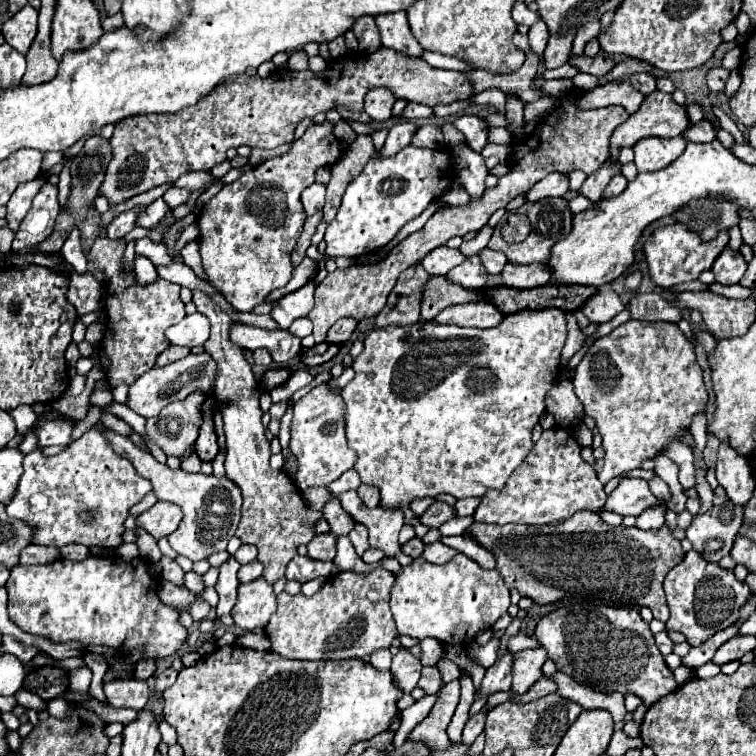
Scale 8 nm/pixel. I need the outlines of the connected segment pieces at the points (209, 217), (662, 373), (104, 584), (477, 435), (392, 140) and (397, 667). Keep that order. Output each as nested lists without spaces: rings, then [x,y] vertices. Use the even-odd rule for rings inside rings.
[[[330,122],[314,124],[314,126],[308,128],[308,132],[306,132],[300,140],[294,140],[292,150],[290,150],[288,154],[278,156],[278,158],[272,158],[272,160],[266,160],[266,162],[262,162],[260,166],[256,166],[252,172],[242,174],[242,176],[240,176],[238,180],[234,180],[232,184],[224,184],[224,188],[222,188],[216,196],[212,196],[212,198],[200,208],[196,224],[198,224],[198,230],[200,230],[198,244],[200,244],[200,256],[202,256],[204,274],[206,274],[208,282],[210,282],[218,292],[222,292],[224,298],[226,298],[236,310],[240,310],[240,312],[250,312],[250,310],[254,310],[258,304],[262,304],[272,290],[282,288],[282,286],[288,284],[288,280],[290,280],[290,276],[292,276],[292,268],[294,268],[292,262],[290,262],[290,254],[292,254],[292,250],[294,250],[294,246],[296,246],[296,242],[298,242],[298,238],[300,238],[300,234],[302,234],[302,226],[304,226],[304,220],[306,220],[304,208],[302,208],[302,204],[300,204],[300,192],[314,182],[314,172],[316,172],[316,168],[320,168],[320,166],[332,166],[336,160],[342,158],[342,154],[344,154],[344,146],[334,138],[334,134],[332,134],[332,124],[330,124]]]
[[[628,320],[608,336],[598,338],[576,366],[572,382],[576,396],[584,404],[586,416],[596,420],[596,428],[602,436],[604,468],[598,474],[602,484],[642,468],[646,460],[662,454],[672,442],[682,442],[682,434],[690,432],[694,416],[704,412],[708,404],[708,392],[704,388],[702,368],[696,362],[694,344],[670,322]]]
[[[90,556],[82,562],[58,558],[46,566],[14,566],[14,570],[10,570],[10,578],[6,582],[8,614],[20,630],[44,636],[56,644],[80,642],[82,646],[106,646],[114,652],[140,650],[142,658],[158,660],[176,654],[184,646],[188,632],[178,622],[178,614],[160,602],[156,588],[158,578],[150,574],[150,566],[142,558],[132,562],[106,556]]]
[[[558,308],[550,310],[520,310],[518,314],[506,314],[504,320],[494,328],[462,328],[446,326],[434,322],[416,322],[412,326],[386,326],[372,330],[364,340],[362,354],[354,360],[354,380],[342,390],[346,402],[346,436],[348,446],[356,452],[354,470],[360,474],[360,480],[380,490],[380,508],[384,510],[404,510],[416,498],[436,498],[438,494],[452,494],[454,498],[484,496],[488,490],[500,490],[512,470],[520,466],[526,454],[532,448],[532,428],[538,424],[540,416],[546,410],[546,396],[558,376],[560,352],[566,342],[566,318]]]
[[[400,122],[396,126],[390,128],[390,134],[386,138],[386,144],[376,152],[380,158],[388,158],[392,154],[398,154],[404,146],[410,144],[414,132],[416,132],[416,124],[414,122]]]
[[[400,646],[396,656],[392,658],[392,666],[390,666],[394,680],[398,682],[398,688],[404,690],[406,694],[410,694],[420,680],[420,670],[422,670],[422,662],[418,658],[414,658],[408,652],[408,648]]]

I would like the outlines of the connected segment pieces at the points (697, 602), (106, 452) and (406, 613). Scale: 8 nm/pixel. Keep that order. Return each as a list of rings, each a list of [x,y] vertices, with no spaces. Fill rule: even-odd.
[[[690,550],[684,560],[668,572],[664,578],[664,592],[670,608],[666,632],[682,632],[690,646],[698,646],[718,630],[732,626],[738,620],[742,602],[746,602],[750,596],[750,588],[738,582],[732,570],[724,570],[714,562],[706,562],[702,556],[698,556],[696,550]]]
[[[90,430],[56,456],[42,456],[40,450],[26,454],[24,474],[6,512],[36,528],[34,544],[62,548],[78,542],[110,548],[122,544],[128,510],[150,490],[150,482],[126,458],[114,454],[98,430]]]
[[[458,552],[450,562],[434,566],[414,560],[396,576],[390,608],[400,634],[412,638],[438,638],[444,644],[468,648],[480,630],[490,628],[510,606],[510,592],[500,572],[484,570],[472,558]]]

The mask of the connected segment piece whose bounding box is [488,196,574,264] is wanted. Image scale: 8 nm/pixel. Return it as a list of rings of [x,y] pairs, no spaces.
[[[556,196],[556,198],[538,200],[538,202],[526,202],[518,212],[524,212],[524,214],[530,218],[530,224],[532,224],[530,236],[528,236],[524,242],[520,242],[520,244],[510,244],[510,242],[506,242],[506,240],[500,236],[500,230],[498,230],[498,226],[496,226],[496,228],[494,228],[494,234],[492,234],[490,242],[488,242],[488,248],[492,248],[492,250],[502,250],[502,252],[508,256],[508,260],[514,262],[514,264],[546,262],[546,258],[550,258],[550,248],[552,248],[558,240],[566,238],[566,236],[572,232],[572,218],[574,218],[574,214],[570,212],[566,198]]]

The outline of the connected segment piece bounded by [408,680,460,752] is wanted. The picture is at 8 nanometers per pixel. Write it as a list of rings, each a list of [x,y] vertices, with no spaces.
[[[454,680],[446,684],[430,710],[430,714],[410,732],[410,740],[426,742],[434,752],[446,752],[452,748],[452,742],[446,734],[446,728],[454,716],[454,710],[460,700],[460,682]]]

